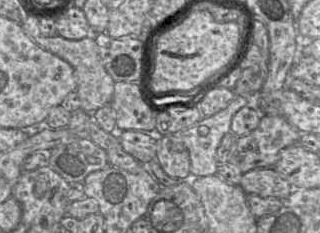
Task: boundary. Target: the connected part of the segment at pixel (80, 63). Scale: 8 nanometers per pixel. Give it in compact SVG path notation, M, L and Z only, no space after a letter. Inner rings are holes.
M28 16L20 25L25 34L34 43L65 60L72 66L77 82L76 92L80 98L82 110L85 110L88 113L93 113L104 105L110 104L114 93L115 81L102 63L99 48L94 37L65 39L58 35L53 37L42 36L37 25L37 20L33 16Z

